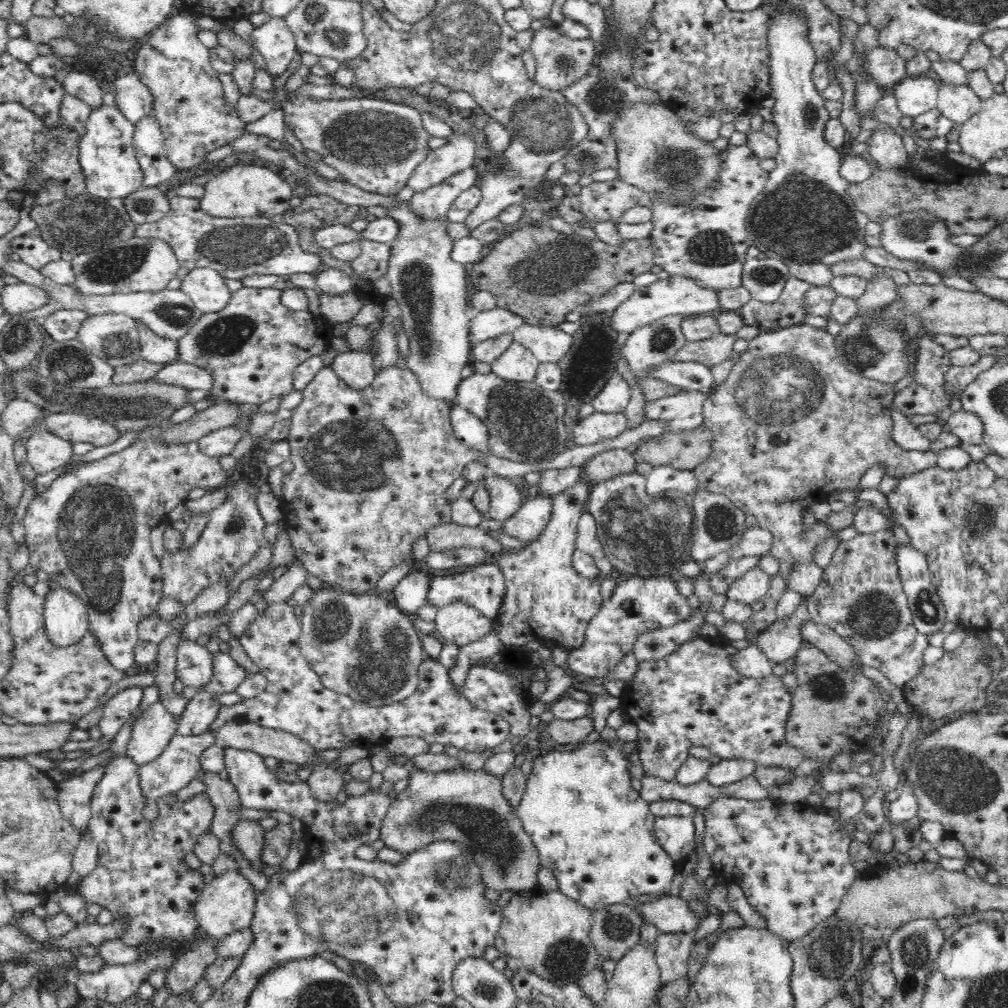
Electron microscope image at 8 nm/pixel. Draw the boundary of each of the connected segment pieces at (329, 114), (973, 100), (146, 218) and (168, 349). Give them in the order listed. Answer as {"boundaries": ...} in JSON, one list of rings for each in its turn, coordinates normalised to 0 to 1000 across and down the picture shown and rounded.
{"boundaries":[[[[296,94],[281,103],[284,125],[291,127],[301,147],[315,151],[325,165],[333,168],[337,175],[359,189],[386,194],[394,193],[404,185],[404,180],[417,163],[423,159],[427,132],[419,126],[419,110],[408,103],[371,99],[371,97],[310,98]]],[[[933,82],[930,108],[947,123],[954,123],[972,109],[974,98],[962,85]]],[[[155,185],[140,187],[122,198],[129,217],[135,224],[160,218],[169,208],[169,198]]],[[[139,322],[140,355],[153,361],[171,361],[177,355],[177,338],[155,333],[145,322]]]]}

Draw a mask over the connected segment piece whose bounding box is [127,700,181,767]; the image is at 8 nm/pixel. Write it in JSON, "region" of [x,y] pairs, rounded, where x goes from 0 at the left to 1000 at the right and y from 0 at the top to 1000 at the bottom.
{"region":[[[157,694],[133,718],[126,748],[138,761],[155,754],[177,728],[179,716]]]}

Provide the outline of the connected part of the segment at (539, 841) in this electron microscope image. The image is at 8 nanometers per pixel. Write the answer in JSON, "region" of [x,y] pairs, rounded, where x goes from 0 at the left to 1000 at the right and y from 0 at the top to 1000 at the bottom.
{"region":[[[610,732],[609,735],[596,735],[573,741],[570,745],[553,745],[548,744],[540,750],[532,750],[528,748],[529,763],[522,772],[523,782],[517,798],[512,802],[512,808],[518,813],[520,823],[526,827],[534,847],[536,857],[545,861],[550,865],[550,869],[554,872],[554,881],[558,887],[563,891],[572,893],[577,899],[587,904],[595,901],[603,901],[609,897],[615,897],[623,891],[628,892],[629,889],[637,889],[637,887],[651,887],[657,885],[660,881],[665,880],[665,875],[671,867],[670,853],[657,841],[649,827],[650,810],[645,806],[644,797],[637,793],[637,790],[629,784],[625,775],[625,758],[623,751],[617,747],[617,741],[621,736],[617,736]]]}

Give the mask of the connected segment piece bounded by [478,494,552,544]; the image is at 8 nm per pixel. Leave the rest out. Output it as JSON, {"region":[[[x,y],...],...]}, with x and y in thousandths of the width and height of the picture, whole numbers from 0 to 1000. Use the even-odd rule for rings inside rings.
{"region":[[[540,490],[519,497],[514,507],[510,508],[510,512],[504,514],[502,518],[482,514],[474,523],[488,532],[491,527],[501,528],[504,532],[509,532],[523,540],[532,536],[540,528],[547,512],[548,493]]]}

